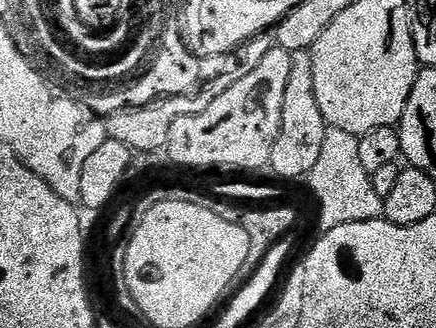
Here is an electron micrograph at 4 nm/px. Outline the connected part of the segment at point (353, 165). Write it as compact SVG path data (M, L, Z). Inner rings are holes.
M326 127L323 151L319 154L319 162L315 162L315 166L309 171L307 183L317 195L317 204L321 207L322 229L325 232L351 222L376 220L382 215L383 198L375 190L367 166L363 166L363 157L359 154L359 139L347 134L347 130Z

